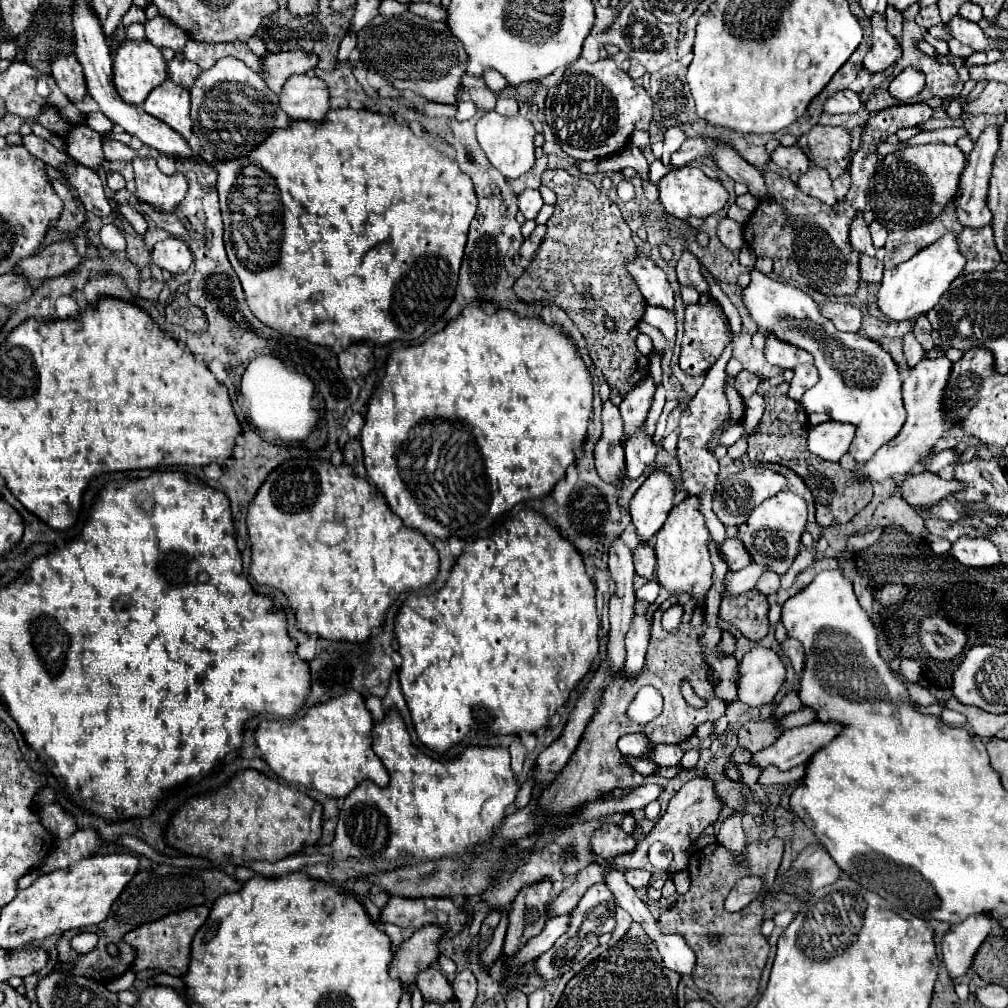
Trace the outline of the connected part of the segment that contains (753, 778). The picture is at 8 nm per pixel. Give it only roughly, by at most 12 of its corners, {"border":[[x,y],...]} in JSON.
{"border":[[749,763],[739,765],[739,781],[749,788],[762,771]]}

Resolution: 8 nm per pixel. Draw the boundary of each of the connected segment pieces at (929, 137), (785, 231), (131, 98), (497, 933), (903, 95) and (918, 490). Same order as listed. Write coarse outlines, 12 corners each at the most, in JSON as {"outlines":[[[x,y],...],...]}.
{"outlines":[[[964,127],[924,131],[905,142],[901,149],[930,143],[952,145],[966,134]],[[933,108],[871,112],[835,206],[763,172],[767,200],[745,224],[757,258],[827,296],[859,286],[849,244],[877,144]],[[125,40],[113,54],[113,84],[143,104],[167,78],[161,48]],[[500,907],[502,919],[491,943],[481,952],[485,968],[501,956],[508,926],[507,912]],[[907,66],[891,80],[889,94],[901,102],[925,88],[925,74]],[[921,472],[907,478],[901,492],[915,504],[931,506],[963,488]]]}

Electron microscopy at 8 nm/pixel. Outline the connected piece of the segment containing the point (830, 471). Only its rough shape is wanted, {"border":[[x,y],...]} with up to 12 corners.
{"border":[[777,390],[747,456],[781,464],[813,494],[817,524],[847,524],[871,498],[807,450],[807,414]]}

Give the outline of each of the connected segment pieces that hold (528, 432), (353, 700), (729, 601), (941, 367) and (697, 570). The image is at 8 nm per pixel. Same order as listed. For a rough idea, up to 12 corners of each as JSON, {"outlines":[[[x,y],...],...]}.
{"outlines":[[[469,304],[361,428],[405,526],[473,540],[587,436],[557,324]],[[355,690],[263,720],[257,748],[295,786],[343,798],[389,782]],[[767,596],[725,598],[719,618],[751,642],[769,632]],[[923,358],[903,380],[907,420],[859,474],[905,476],[953,428],[941,406],[951,360]],[[699,500],[675,506],[655,536],[659,586],[691,594],[703,622],[713,566]]]}

